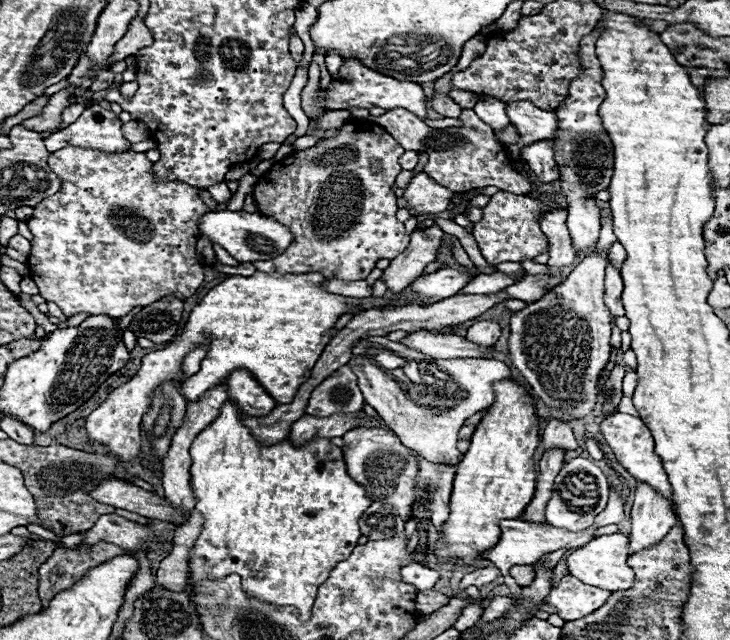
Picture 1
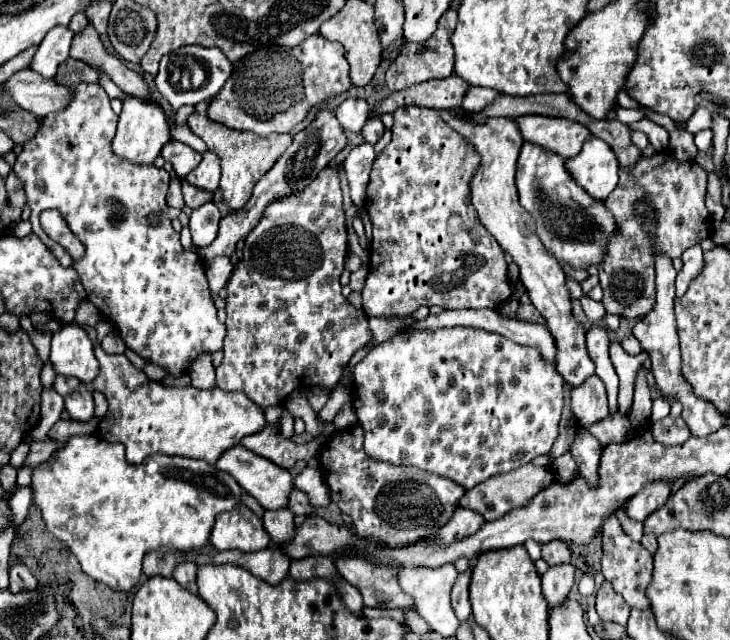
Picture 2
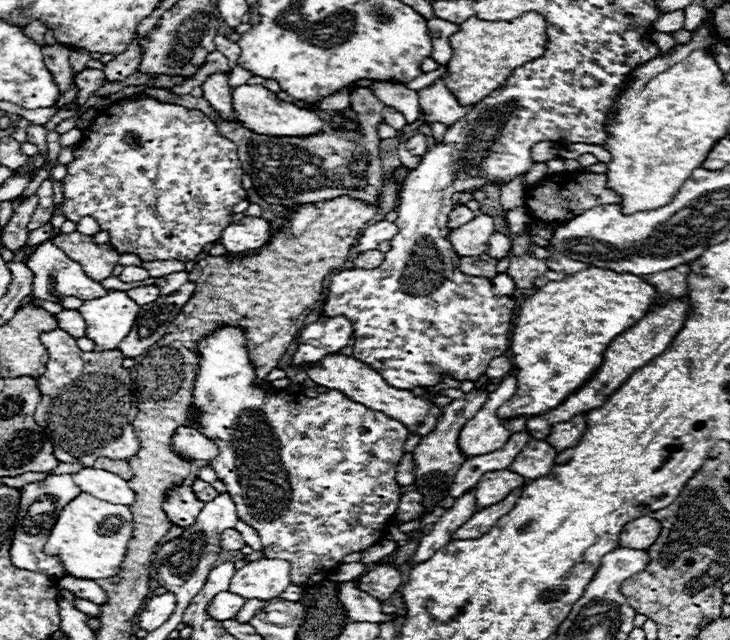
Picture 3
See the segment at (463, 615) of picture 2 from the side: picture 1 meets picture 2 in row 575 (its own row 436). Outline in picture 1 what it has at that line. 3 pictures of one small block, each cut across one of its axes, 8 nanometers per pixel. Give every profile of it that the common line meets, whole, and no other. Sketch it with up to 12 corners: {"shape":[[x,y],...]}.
{"shape":[[478,412],[476,416],[464,422],[460,428],[460,438],[468,438],[474,434],[474,428],[478,426],[484,412]]}

